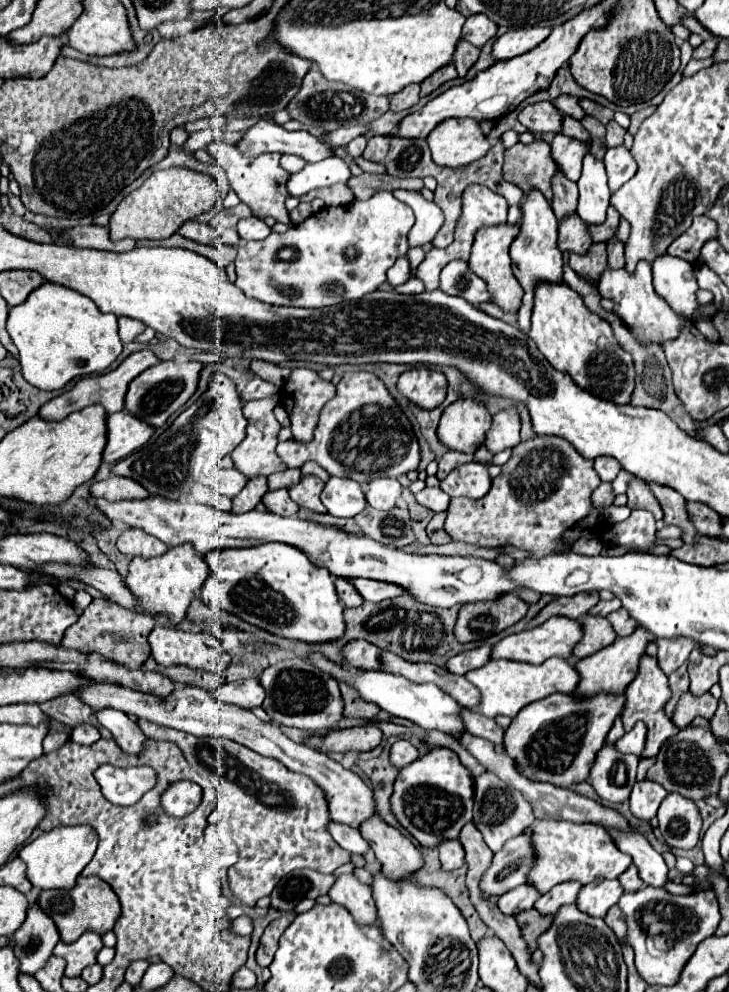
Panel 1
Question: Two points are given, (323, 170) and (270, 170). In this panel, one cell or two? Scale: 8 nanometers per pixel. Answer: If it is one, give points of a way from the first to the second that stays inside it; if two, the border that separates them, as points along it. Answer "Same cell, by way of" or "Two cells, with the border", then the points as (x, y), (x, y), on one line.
Two cells, with the border (289, 212), (286, 209), (285, 202), (287, 201), (287, 198), (289, 198), (286, 185), (291, 174)

